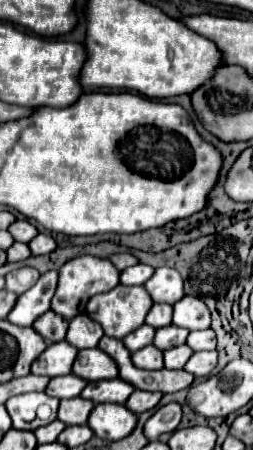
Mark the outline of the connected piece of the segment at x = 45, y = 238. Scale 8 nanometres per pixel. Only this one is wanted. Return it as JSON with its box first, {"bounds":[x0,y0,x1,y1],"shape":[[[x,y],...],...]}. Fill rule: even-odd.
{"bounds":[28,233,56,255],"shape":[[[42,233],[36,235],[28,245],[30,245],[34,255],[48,255],[56,249],[56,241],[50,235],[42,235]]]}

